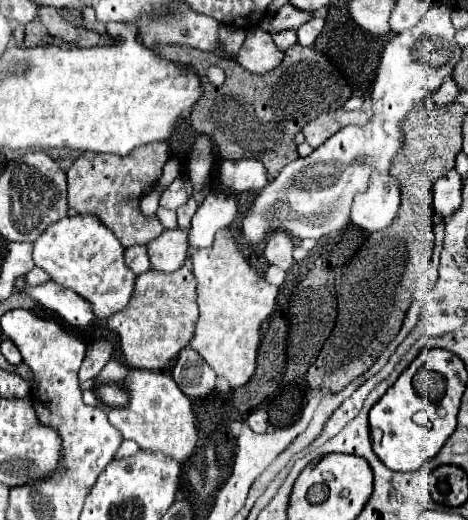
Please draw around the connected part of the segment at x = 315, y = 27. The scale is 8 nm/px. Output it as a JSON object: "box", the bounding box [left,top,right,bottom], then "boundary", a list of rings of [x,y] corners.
{"box":[296,16,324,46],"boundary":[[[314,16],[314,20],[302,24],[302,26],[296,30],[296,34],[298,34],[298,44],[302,44],[302,46],[312,46],[314,40],[316,40],[316,36],[322,32],[322,28],[324,28],[324,18],[322,18],[322,16]]]}

